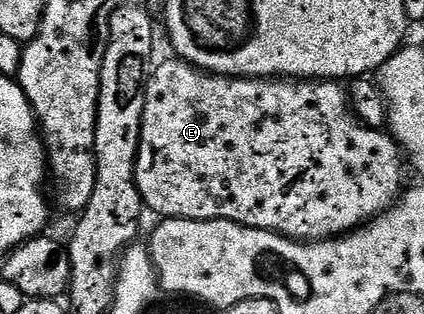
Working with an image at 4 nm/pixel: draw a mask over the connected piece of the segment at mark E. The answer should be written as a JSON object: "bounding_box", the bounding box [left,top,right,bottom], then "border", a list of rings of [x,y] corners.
{"bounding_box":[137,59,407,241],"border":[[[180,59],[165,61],[156,66],[149,74],[149,86],[145,88],[145,106],[143,107],[143,123],[141,124],[141,142],[137,152],[137,190],[141,196],[144,208],[153,213],[158,213],[158,218],[168,219],[178,217],[188,221],[234,221],[240,225],[246,225],[252,229],[262,229],[272,233],[281,233],[285,237],[292,237],[294,241],[323,241],[330,237],[340,237],[346,233],[352,233],[354,229],[360,229],[367,221],[373,220],[379,213],[384,213],[390,205],[396,202],[403,192],[401,180],[405,177],[407,161],[403,156],[403,150],[397,141],[388,132],[380,129],[372,129],[362,123],[357,118],[357,114],[349,106],[349,95],[344,84],[335,81],[318,81],[316,79],[266,79],[263,77],[218,77],[207,73],[203,69],[197,69],[193,65],[188,65]]]}

